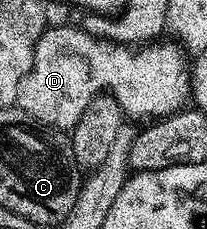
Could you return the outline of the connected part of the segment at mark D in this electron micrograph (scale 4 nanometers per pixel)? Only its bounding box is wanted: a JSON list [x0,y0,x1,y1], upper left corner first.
[16,24,191,130]

